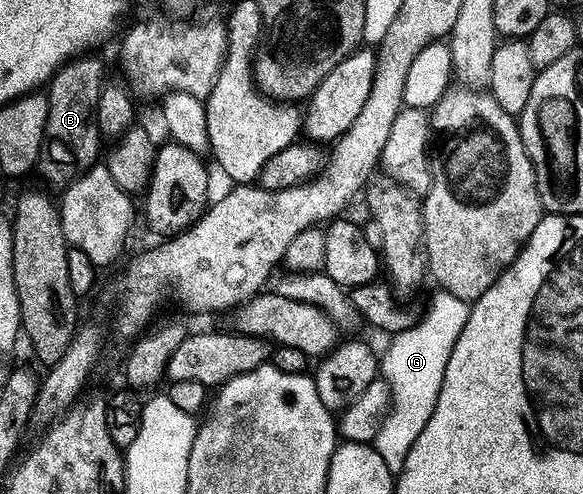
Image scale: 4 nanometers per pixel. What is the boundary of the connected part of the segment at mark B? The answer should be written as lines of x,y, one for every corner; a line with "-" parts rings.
94,55
71,58
54,73
46,89
49,107
36,169
48,184
59,189
66,188
99,160
102,136
98,129
97,111
99,91
106,75
103,63
90,56

